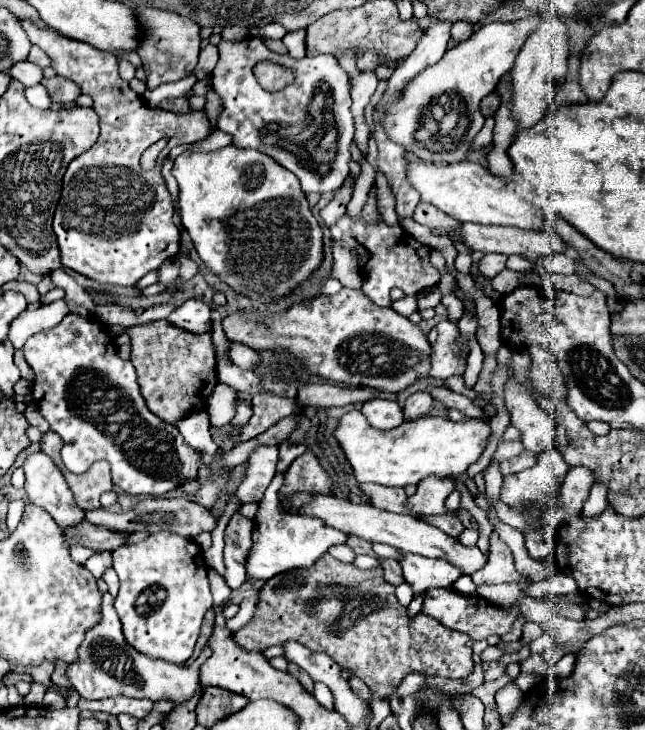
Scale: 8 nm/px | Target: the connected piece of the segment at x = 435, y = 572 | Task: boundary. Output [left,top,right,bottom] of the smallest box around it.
[401,553,459,597]

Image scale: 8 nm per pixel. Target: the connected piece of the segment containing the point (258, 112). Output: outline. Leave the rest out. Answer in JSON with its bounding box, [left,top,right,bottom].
[213,37,353,193]

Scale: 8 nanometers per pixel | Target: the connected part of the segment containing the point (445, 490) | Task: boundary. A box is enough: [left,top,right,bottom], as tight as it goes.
[405,479,457,515]

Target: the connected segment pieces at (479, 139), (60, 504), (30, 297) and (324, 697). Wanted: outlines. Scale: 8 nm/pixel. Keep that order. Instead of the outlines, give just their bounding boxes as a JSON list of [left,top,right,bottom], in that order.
[[471,119,495,151],[25,453,85,531],[3,281,41,303],[315,683,335,709]]

